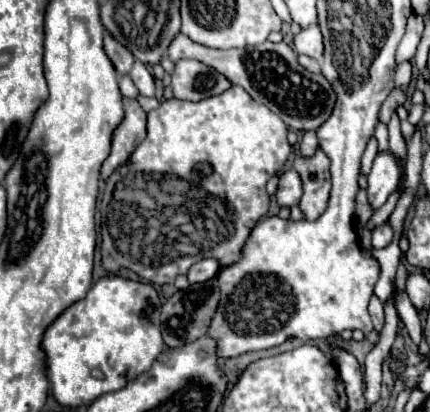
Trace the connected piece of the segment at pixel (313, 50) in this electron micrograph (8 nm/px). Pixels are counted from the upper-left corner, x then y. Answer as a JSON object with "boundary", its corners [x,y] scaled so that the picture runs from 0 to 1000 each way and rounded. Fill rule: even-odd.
{"boundary":[[[726,61],[716,70],[702,70],[688,90],[684,90],[684,119],[688,129],[716,133],[735,148],[749,148],[749,129],[753,129],[753,104],[749,104],[749,80],[740,61]]]}

